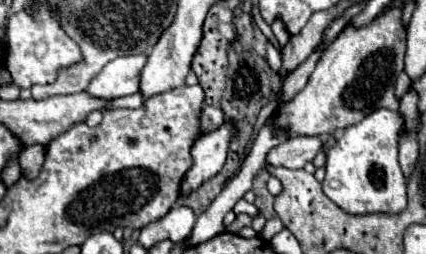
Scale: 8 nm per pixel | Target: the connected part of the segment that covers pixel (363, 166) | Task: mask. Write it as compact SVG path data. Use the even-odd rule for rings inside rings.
M379 109L357 125L347 127L327 151L325 195L349 215L399 213L407 207L407 179L399 169L399 131L403 119L397 111Z

